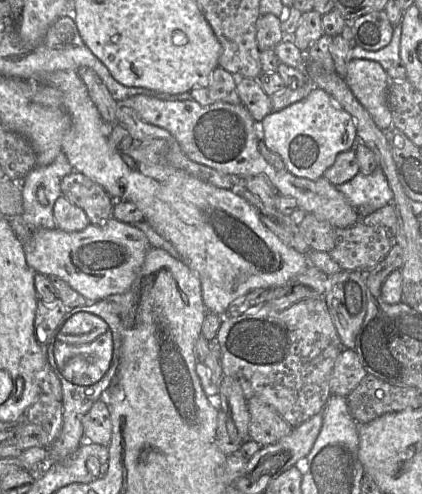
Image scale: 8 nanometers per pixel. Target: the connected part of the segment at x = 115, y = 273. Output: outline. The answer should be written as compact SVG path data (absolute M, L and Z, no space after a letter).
M113 217L104 224L89 224L78 232L41 228L21 243L26 262L35 273L60 277L88 301L107 299L128 291L150 248L141 230Z

